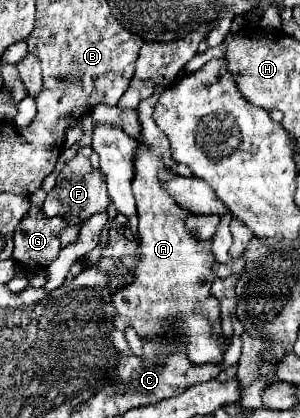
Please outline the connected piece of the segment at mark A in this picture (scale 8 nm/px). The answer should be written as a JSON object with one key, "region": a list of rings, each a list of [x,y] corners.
{"region":[[[164,88],[156,90],[154,96],[146,98],[138,106],[144,146],[138,146],[136,150],[136,160],[134,160],[136,176],[132,182],[132,190],[136,196],[136,206],[140,216],[140,226],[138,226],[140,262],[136,266],[134,282],[124,290],[118,290],[112,298],[114,306],[112,324],[118,330],[132,326],[142,338],[146,338],[150,332],[162,332],[174,328],[182,334],[182,340],[186,342],[188,348],[188,358],[194,364],[220,362],[222,346],[218,334],[214,334],[220,328],[220,304],[216,302],[216,298],[210,296],[210,286],[214,282],[212,264],[216,262],[210,252],[212,242],[210,240],[200,242],[190,236],[190,230],[184,226],[184,218],[190,212],[182,210],[174,202],[174,198],[166,194],[166,190],[158,180],[158,170],[172,168],[174,164],[168,148],[168,138],[152,120],[154,104],[162,90]]]}

